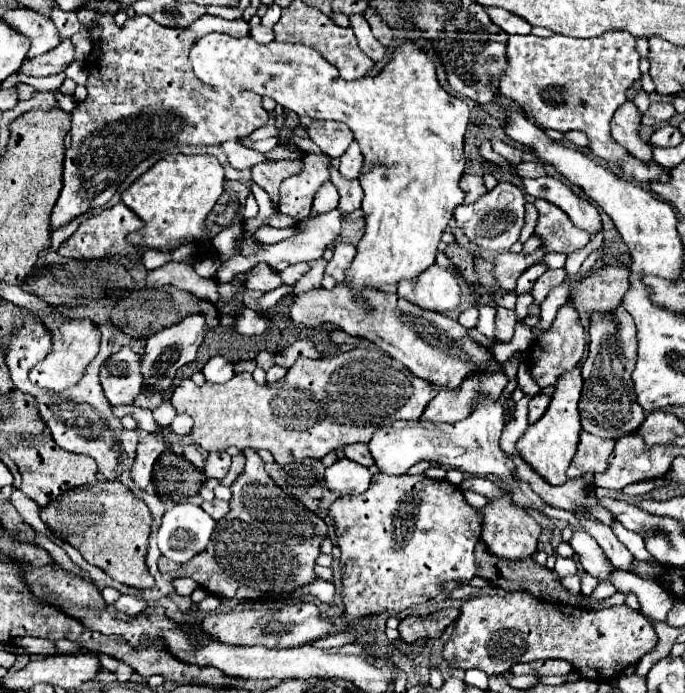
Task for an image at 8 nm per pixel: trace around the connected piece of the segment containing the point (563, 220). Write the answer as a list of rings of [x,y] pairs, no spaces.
[[[534,201],[538,209],[538,223],[536,223],[536,235],[540,235],[542,247],[546,251],[554,253],[574,253],[584,249],[590,243],[590,233],[576,229],[576,225],[548,201]]]

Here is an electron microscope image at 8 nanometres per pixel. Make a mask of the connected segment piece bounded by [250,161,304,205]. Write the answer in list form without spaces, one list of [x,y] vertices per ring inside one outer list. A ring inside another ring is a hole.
[[[270,161],[270,163],[258,163],[256,167],[250,167],[250,177],[278,205],[278,187],[282,179],[290,175],[298,175],[300,169],[304,169],[302,161]]]

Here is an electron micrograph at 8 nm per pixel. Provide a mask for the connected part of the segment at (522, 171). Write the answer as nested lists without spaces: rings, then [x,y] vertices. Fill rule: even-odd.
[[[532,161],[532,163],[520,163],[516,167],[516,171],[518,171],[520,177],[544,177],[544,175],[548,175],[546,173],[546,165],[536,163],[536,161]]]

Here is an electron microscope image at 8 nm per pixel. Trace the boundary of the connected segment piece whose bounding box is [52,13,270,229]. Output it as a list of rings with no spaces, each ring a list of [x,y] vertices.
[[[104,13],[98,15],[94,25],[88,27],[92,37],[92,53],[86,59],[88,67],[88,97],[76,105],[72,111],[72,127],[66,135],[66,155],[64,155],[64,173],[62,173],[62,191],[52,211],[52,229],[66,225],[70,219],[104,205],[118,191],[120,183],[126,175],[140,165],[146,157],[154,153],[168,151],[180,145],[222,145],[228,139],[248,137],[256,129],[264,127],[268,121],[268,113],[262,107],[260,95],[250,91],[234,91],[228,93],[224,89],[204,85],[192,71],[188,51],[192,41],[200,35],[218,31],[228,33],[232,37],[248,35],[248,23],[244,19],[222,19],[212,15],[198,17],[188,27],[162,27],[156,21],[148,19],[148,15],[136,15],[128,19],[122,27],[116,25],[114,15]]]

